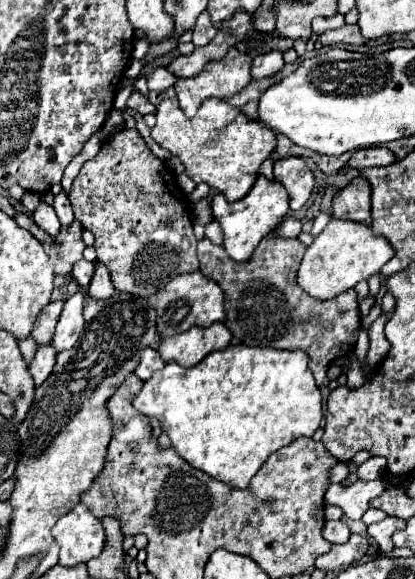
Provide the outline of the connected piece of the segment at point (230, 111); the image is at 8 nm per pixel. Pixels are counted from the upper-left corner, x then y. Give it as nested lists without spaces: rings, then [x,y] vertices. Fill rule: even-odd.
[[[165,98],[157,106],[157,124],[151,130],[151,138],[161,148],[167,148],[173,156],[181,158],[187,176],[197,184],[205,182],[211,188],[217,188],[229,202],[243,198],[253,188],[259,166],[277,146],[275,132],[269,126],[247,118],[241,108],[217,98],[205,100],[195,118],[187,118],[181,112],[177,98]]]

